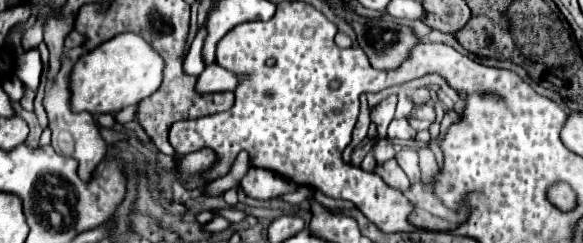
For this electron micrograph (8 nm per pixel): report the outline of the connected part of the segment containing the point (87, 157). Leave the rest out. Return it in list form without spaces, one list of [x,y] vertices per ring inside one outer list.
[[[68,58],[62,60],[62,70],[58,72],[54,86],[46,88],[46,98],[44,98],[44,108],[48,112],[50,120],[50,130],[52,130],[52,146],[58,154],[70,156],[78,160],[78,176],[86,182],[90,182],[94,168],[98,168],[98,162],[104,160],[106,156],[106,142],[102,140],[98,126],[92,118],[92,114],[74,114],[70,110],[70,90],[68,90],[68,74],[72,70],[72,62]]]

